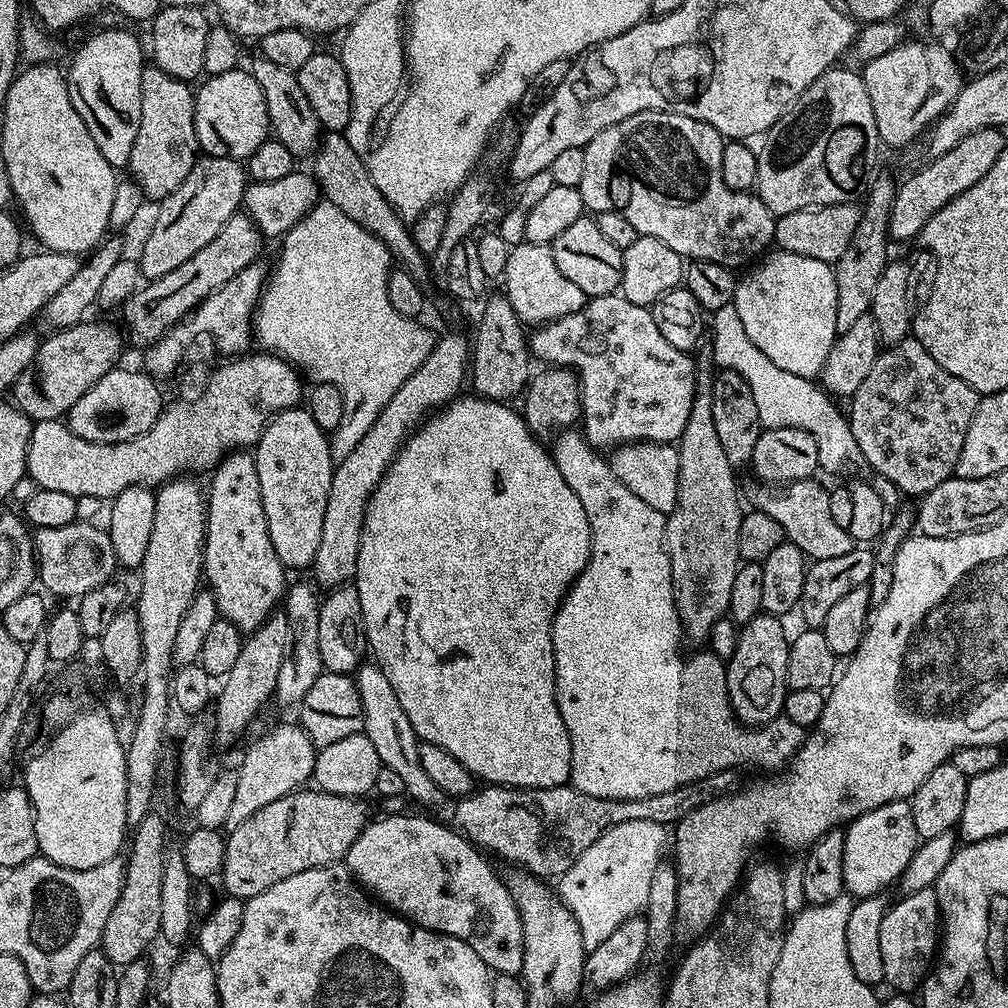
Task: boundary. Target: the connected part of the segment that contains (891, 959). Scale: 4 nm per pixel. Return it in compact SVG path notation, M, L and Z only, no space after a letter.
M935 887L909 892L899 898L901 900L881 918L876 944L880 947L880 968L885 982L897 993L912 994L923 985L933 967L942 936L942 917Z

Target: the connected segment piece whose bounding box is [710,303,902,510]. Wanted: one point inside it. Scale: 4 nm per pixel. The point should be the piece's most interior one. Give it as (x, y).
(784, 400)

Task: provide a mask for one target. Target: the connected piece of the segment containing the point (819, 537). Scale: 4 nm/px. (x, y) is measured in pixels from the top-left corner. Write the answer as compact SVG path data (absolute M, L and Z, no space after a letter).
M752 478L748 485L743 485L742 496L752 503L751 507L764 512L774 522L782 526L787 543L798 546L809 561L825 560L826 558L842 558L842 554L850 554L854 547L852 536L847 528L838 526L828 509L827 487L819 484L819 479L795 480L789 484L766 484Z

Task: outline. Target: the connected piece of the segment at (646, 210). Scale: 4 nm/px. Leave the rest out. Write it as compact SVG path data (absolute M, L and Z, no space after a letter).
M639 112L622 122L611 124L609 128L599 132L589 144L583 147L586 154L586 167L582 173L579 189L585 209L592 214L606 210L614 210L618 214L622 214L622 218L628 219L634 225L634 230L638 230L641 236L658 238L658 242L666 242L666 246L670 246L670 250L674 250L689 261L709 260L718 262L723 268L739 269L739 264L746 263L751 256L759 257L769 251L770 245L776 238L777 217L773 216L772 211L761 202L759 196L752 192L734 192L726 186L726 182L722 178L722 150L725 143L725 137L721 136L718 130L714 130L714 126L677 112Z

